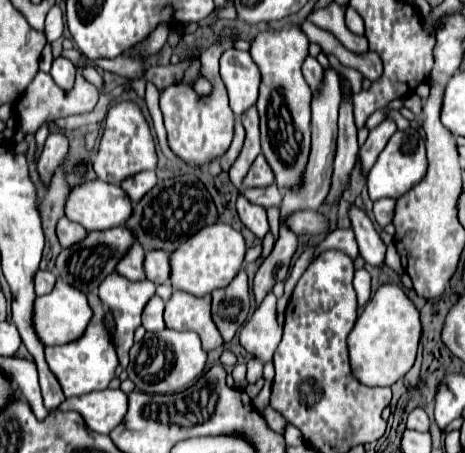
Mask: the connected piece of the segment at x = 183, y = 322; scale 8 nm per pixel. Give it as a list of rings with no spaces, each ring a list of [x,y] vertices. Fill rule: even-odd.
[[[176,290],[166,302],[164,322],[172,330],[192,330],[202,338],[202,348],[206,352],[224,344],[216,324],[210,316],[210,296],[196,298],[188,292]]]

